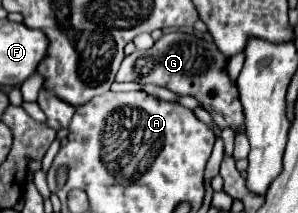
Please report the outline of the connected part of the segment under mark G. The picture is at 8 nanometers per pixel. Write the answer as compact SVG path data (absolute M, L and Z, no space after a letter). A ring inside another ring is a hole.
M174 32L174 34L164 34L150 50L140 52L140 54L130 54L124 58L116 80L118 82L148 82L148 84L156 84L156 86L164 86L174 90L178 96L196 96L200 100L200 104L212 114L214 122L220 128L232 126L234 132L244 130L244 114L242 114L242 104L238 100L238 90L236 84L228 78L226 74L226 62L228 58L224 58L220 54L218 48L214 48L214 42L202 40L200 48L198 48L200 40L192 34L184 34L184 32Z

